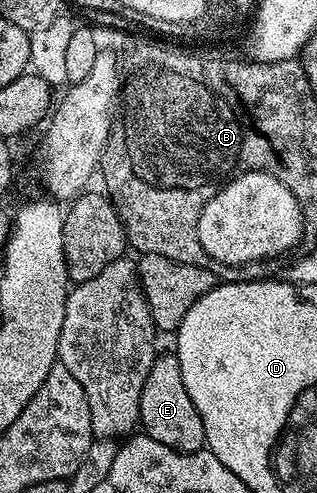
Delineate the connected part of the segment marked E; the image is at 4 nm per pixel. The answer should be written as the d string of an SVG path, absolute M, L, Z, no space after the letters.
M161 354L153 361L151 374L147 374L147 382L143 382L139 424L144 435L163 442L163 446L171 446L176 452L199 452L206 447L203 418L183 386L183 370L179 370L176 355Z

